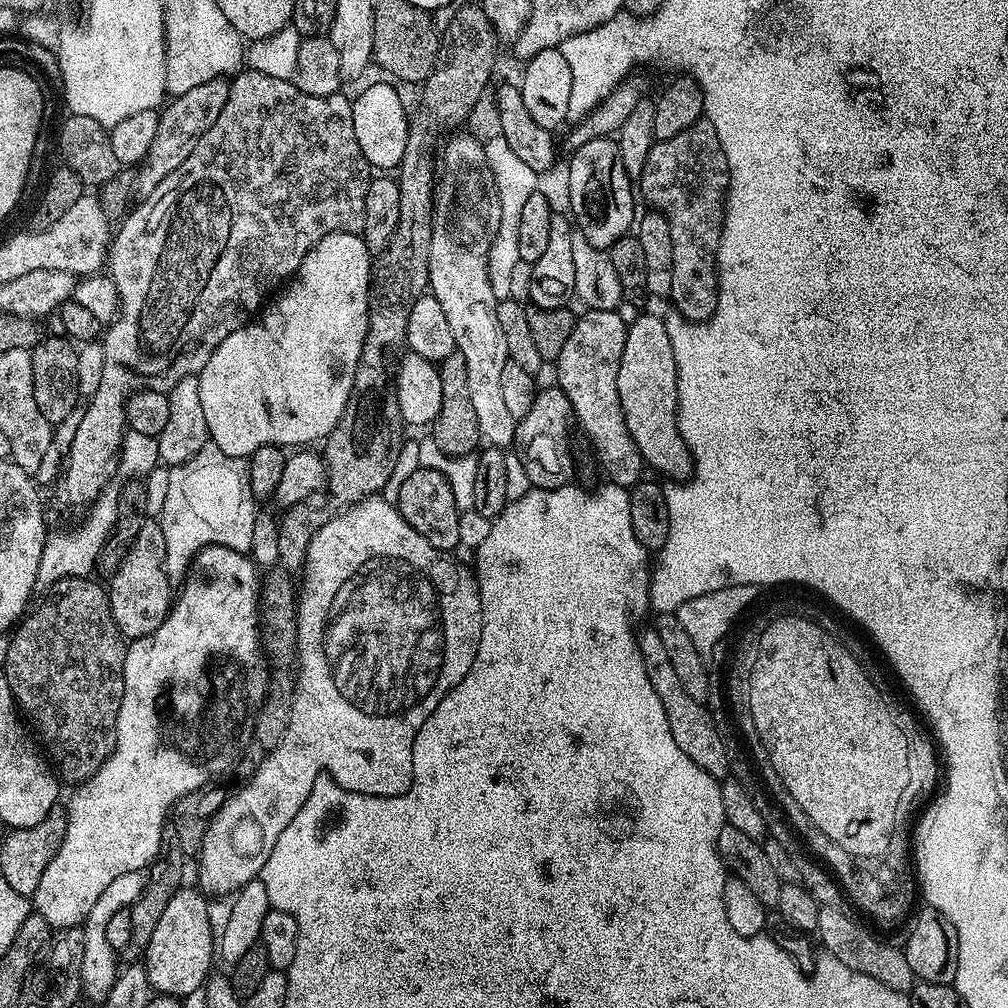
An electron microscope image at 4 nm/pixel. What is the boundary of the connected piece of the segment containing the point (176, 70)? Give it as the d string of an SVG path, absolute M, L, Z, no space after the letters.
M164 16L166 86L169 97L186 94L202 82L228 78L246 64L246 41L223 16Z

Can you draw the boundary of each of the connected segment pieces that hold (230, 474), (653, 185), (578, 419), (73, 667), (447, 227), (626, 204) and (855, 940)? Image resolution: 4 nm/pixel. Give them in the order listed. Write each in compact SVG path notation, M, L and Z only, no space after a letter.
M209 446L185 463L188 466L188 484L196 484L196 488L180 488L180 476L176 476L174 469L169 467L166 506L162 506L158 514L158 523L166 538L166 556L176 556L176 548L192 552L192 548L202 549L214 544L223 548L236 544L235 552L244 553L244 544L250 544L248 536L254 538L258 523L258 501L256 497L248 500L252 491L247 459L227 456L215 446Z
M707 118L694 122L682 134L674 138L656 140L647 155L646 166L638 179L638 192L653 212L661 212L670 222L670 242L674 242L674 254L670 266L670 303L686 320L709 320L716 312L720 287L716 273L716 251L720 245L720 225L724 219L724 202L728 191L728 163L726 154L718 142L718 130Z
M588 310L582 314L576 316L576 325L574 330L570 330L570 338L566 338L566 342L562 345L562 354L558 354L558 358L554 362L554 368L556 368L556 380L555 383L566 394L566 398L570 398L570 406L572 407L572 414L575 423L582 431L588 435L588 440L592 443L592 448L596 451L596 460L604 467L604 472L609 481L623 488L631 489L632 485L640 483L642 479L642 473L645 471L646 465L644 459L640 456L638 446L634 446L634 438L630 438L630 430L626 430L626 418L622 414L622 402L618 398L618 362L622 362L622 346L626 344L626 334L628 333L628 325L624 324L623 319L619 317L617 311L607 312L606 310Z
M87 576L62 578L53 586L47 589L48 597L37 606L33 607L15 625L14 631L11 633L8 649L2 657L2 671L6 674L6 682L12 691L12 697L16 699L17 709L22 713L23 719L30 725L31 731L38 737L39 743L44 743L43 751L48 751L47 759L50 761L51 767L54 769L55 775L59 777L65 785L79 786L85 780L89 780L95 772L103 766L110 758L110 754L116 749L116 727L118 726L118 710L122 706L122 698L124 697L124 667L126 666L126 654L128 653L126 641L118 630L118 626L114 622L114 614L110 610L110 602L105 585L95 584L94 579Z
M464 131L449 135L442 144L444 153L438 156L438 175L432 194L428 287L446 313L456 351L466 358L466 375L481 437L493 448L508 450L516 439L517 420L510 418L502 399L502 369L509 358L502 326L498 326L498 301L488 273L488 255L498 234L502 206L484 144Z
M607 136L594 138L575 149L571 155L572 161L568 164L568 204L572 207L571 219L579 235L584 236L590 246L607 250L611 244L618 242L618 238L629 235L637 219L634 180L623 168L615 139Z
M843 907L820 909L815 931L820 934L820 940L824 943L823 951L838 958L842 966L858 970L858 974L866 974L899 992L911 993L914 977L910 962L906 962L903 951L899 947L891 948L890 945L883 944L878 937L871 936L858 921L851 920L844 911Z

